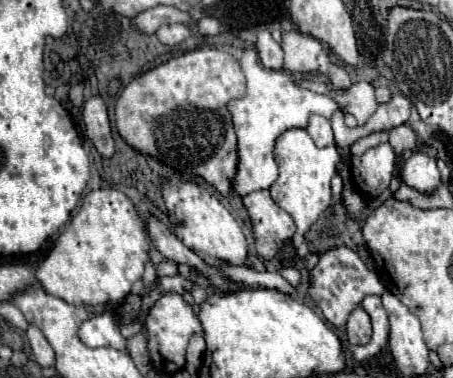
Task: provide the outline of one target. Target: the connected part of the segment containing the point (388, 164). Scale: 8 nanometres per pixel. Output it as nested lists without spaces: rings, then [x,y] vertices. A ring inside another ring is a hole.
[[[381,143],[377,147],[367,149],[363,155],[351,159],[355,177],[363,179],[365,193],[371,199],[377,199],[381,193],[389,189],[389,181],[393,177],[395,151],[389,143]]]

